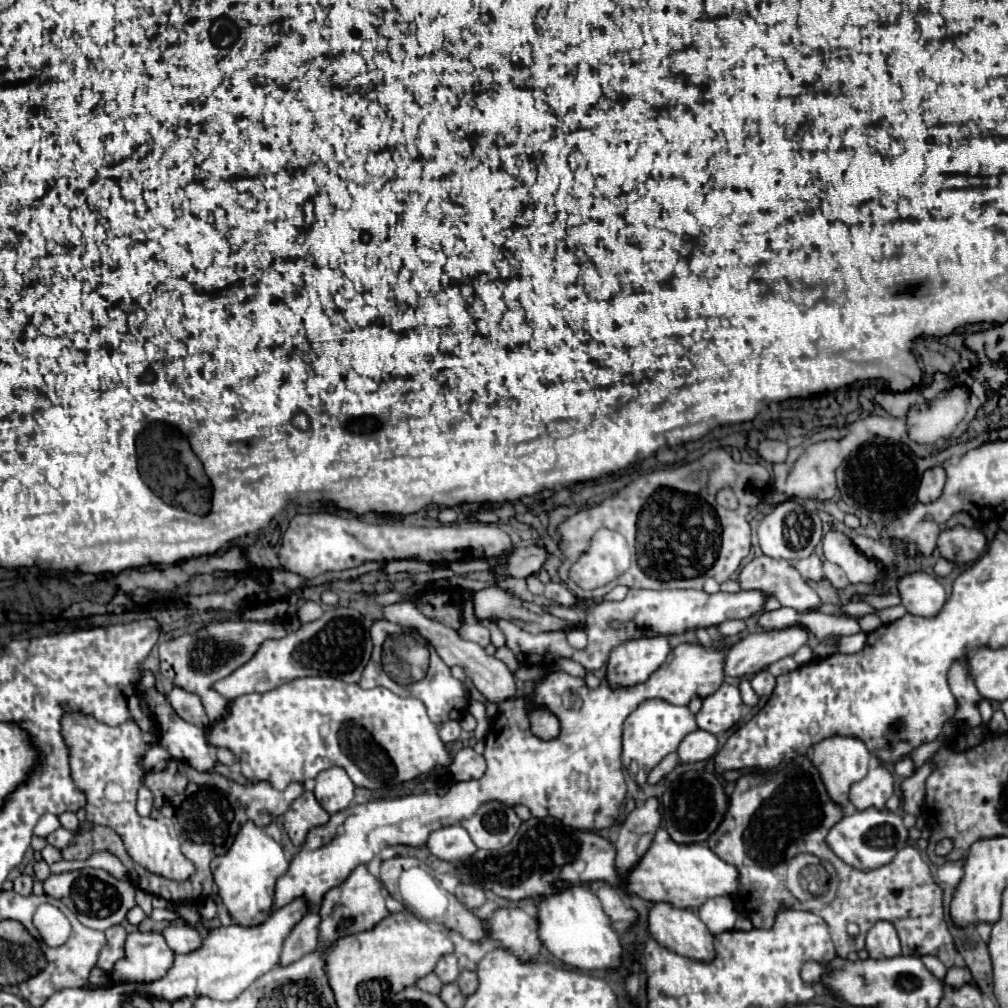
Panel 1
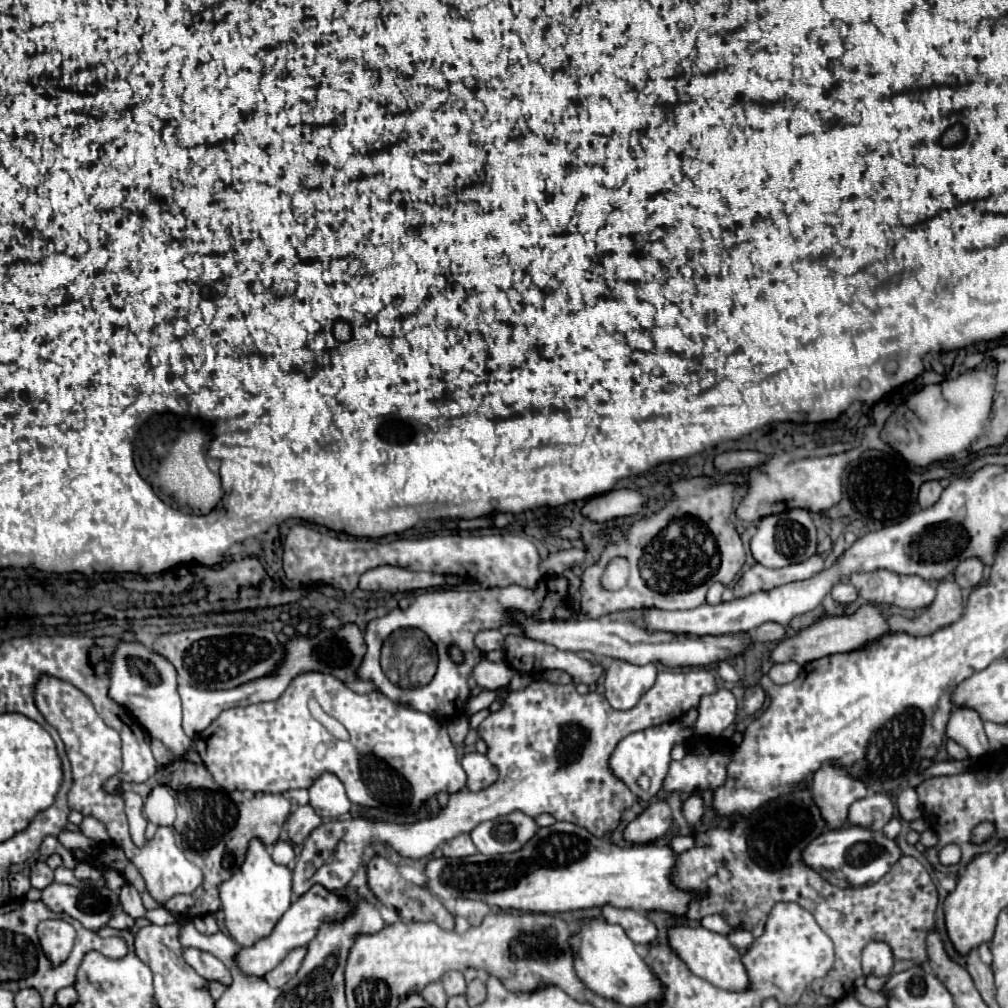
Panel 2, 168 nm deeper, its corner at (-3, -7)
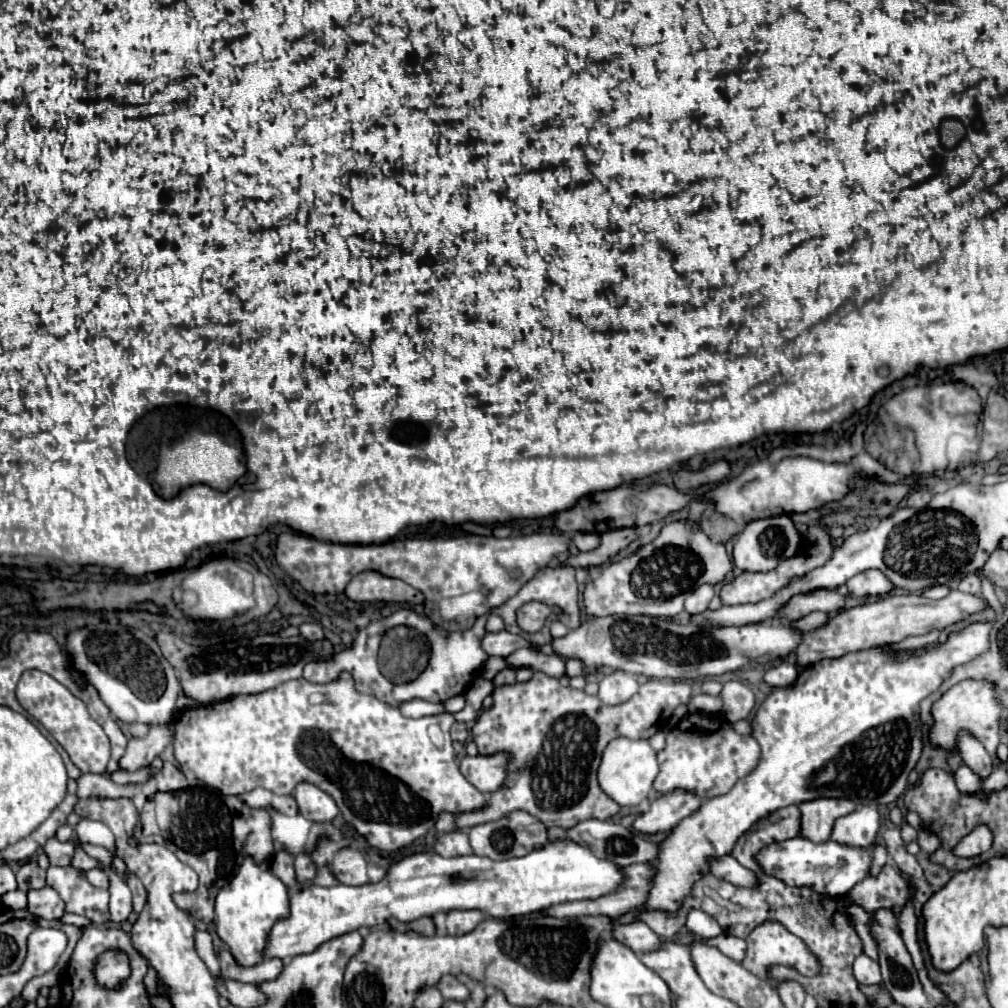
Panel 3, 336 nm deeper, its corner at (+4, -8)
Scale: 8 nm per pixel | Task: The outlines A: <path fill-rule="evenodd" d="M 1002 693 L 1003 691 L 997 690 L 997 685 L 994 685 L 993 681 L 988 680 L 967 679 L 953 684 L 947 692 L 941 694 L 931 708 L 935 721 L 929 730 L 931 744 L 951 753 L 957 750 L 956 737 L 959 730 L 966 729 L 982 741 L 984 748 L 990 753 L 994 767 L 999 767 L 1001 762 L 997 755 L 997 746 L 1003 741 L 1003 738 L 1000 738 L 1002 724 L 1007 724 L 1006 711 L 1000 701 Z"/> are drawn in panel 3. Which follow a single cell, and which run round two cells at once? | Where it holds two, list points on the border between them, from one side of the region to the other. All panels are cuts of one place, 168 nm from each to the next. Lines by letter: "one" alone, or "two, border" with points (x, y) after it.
A: one

